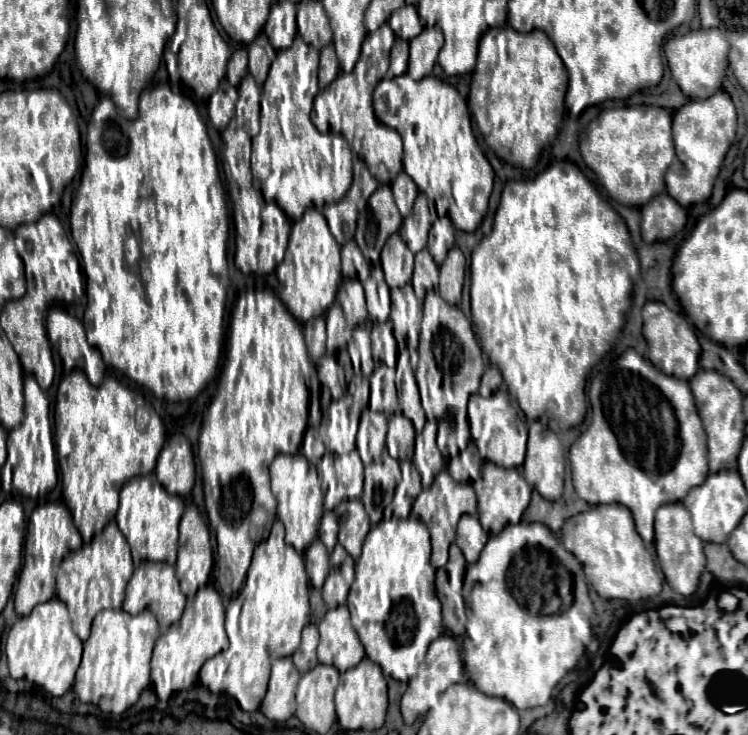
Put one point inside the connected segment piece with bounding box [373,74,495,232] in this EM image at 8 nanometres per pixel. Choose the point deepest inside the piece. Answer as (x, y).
(440, 150)

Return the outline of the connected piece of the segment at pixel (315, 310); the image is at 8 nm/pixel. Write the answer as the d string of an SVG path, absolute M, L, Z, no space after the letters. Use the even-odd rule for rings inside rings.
M313 206L305 210L297 224L293 224L285 257L276 269L276 276L282 286L280 299L299 322L309 322L323 316L333 304L341 282L339 244L329 232L325 216Z

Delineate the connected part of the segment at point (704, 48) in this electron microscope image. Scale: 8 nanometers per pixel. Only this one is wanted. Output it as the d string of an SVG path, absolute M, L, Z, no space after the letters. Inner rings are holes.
M717 28L695 30L695 32L687 32L683 36L671 36L665 42L663 52L665 52L665 58L667 58L673 78L677 80L681 92L687 98L707 98L721 88L721 82L727 72L729 44Z

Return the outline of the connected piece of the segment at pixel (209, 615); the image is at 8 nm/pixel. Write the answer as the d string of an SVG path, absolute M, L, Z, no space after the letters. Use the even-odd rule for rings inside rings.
M213 584L199 588L193 603L185 607L179 622L175 622L155 642L151 660L151 682L159 700L169 698L173 692L191 688L197 680L203 662L229 646L223 622L225 622L225 608L219 592L213 588Z

